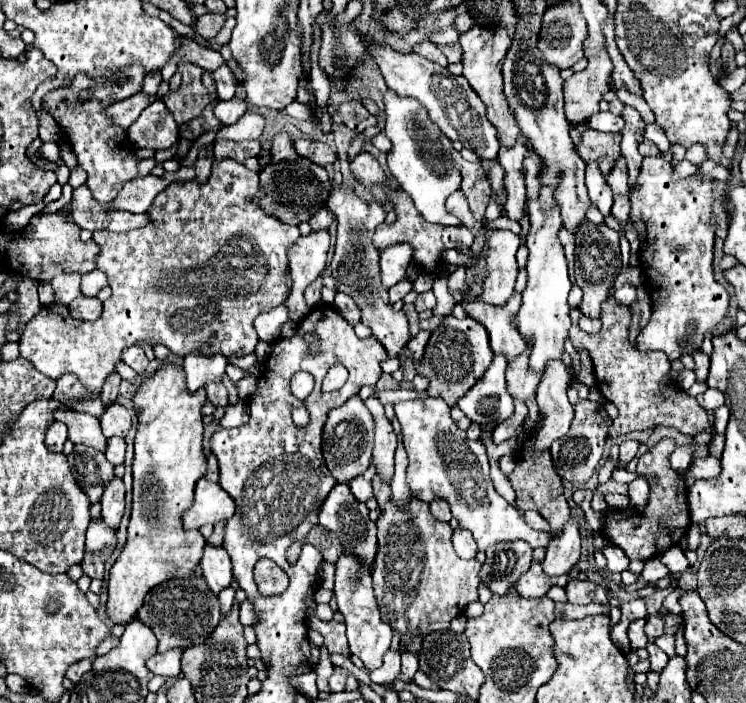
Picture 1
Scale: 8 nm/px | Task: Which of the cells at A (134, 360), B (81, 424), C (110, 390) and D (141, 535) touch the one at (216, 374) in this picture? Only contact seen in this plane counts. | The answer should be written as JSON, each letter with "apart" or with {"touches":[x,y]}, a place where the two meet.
{"A":"apart","B":"apart","C":"apart","D":{"touches":[185,383]}}

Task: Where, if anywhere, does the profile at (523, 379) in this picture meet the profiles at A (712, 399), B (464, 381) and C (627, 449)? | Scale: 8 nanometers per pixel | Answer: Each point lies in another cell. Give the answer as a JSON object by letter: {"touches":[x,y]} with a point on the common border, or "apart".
{"A":"apart","B":"apart","C":"apart"}

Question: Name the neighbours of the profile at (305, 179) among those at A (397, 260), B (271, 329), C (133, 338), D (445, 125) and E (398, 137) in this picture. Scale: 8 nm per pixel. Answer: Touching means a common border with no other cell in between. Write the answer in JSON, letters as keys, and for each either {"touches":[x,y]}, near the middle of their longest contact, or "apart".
{"A":"apart","B":"apart","C":{"touches":[265,212]},"D":"apart","E":"apart"}

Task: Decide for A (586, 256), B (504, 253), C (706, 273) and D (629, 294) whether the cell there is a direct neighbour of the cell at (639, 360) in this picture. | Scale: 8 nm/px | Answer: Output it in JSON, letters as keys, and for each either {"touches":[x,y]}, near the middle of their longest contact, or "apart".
{"A":{"touches":[600,306]},"B":"apart","C":{"touches":[653,350]},"D":{"touches":[618,303]}}

